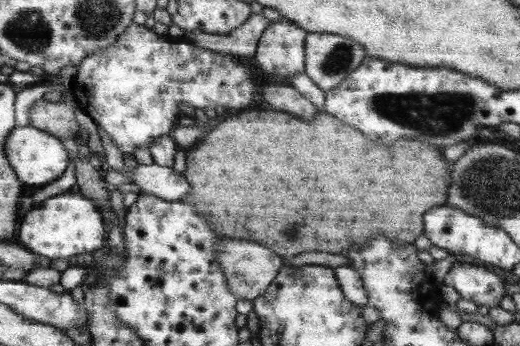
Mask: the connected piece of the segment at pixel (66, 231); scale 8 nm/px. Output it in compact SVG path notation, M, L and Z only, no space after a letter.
M63 192L45 199L23 217L18 241L50 260L92 254L105 243L105 223L92 198L81 193Z

